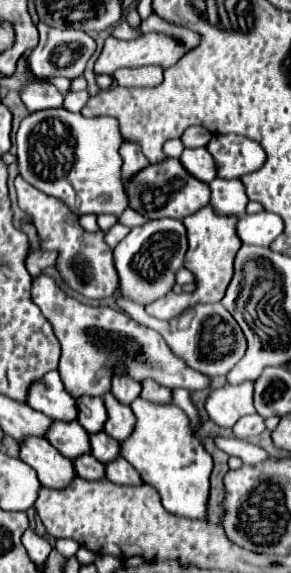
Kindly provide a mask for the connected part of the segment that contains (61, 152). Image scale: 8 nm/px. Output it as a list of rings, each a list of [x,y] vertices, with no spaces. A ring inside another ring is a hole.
[[[64,107],[44,109],[22,119],[16,143],[20,175],[46,195],[60,197],[74,213],[120,215],[128,207],[122,185],[122,159],[118,155],[122,133],[112,117],[88,119]]]

